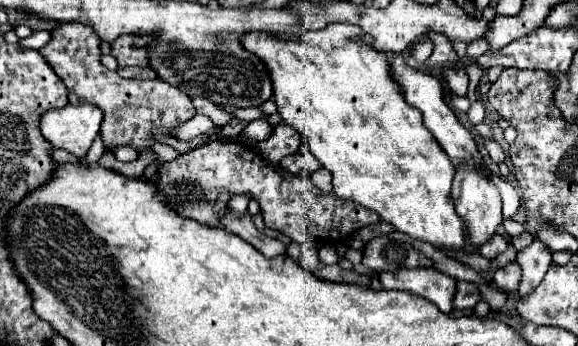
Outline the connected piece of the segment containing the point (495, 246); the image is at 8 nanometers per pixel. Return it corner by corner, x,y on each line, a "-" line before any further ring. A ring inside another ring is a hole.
494,236
494,240
490,240
486,246
482,246
482,250
480,250
480,254
484,256
484,258
496,258
498,254
502,254
504,250
506,250
506,240
502,238
502,236

